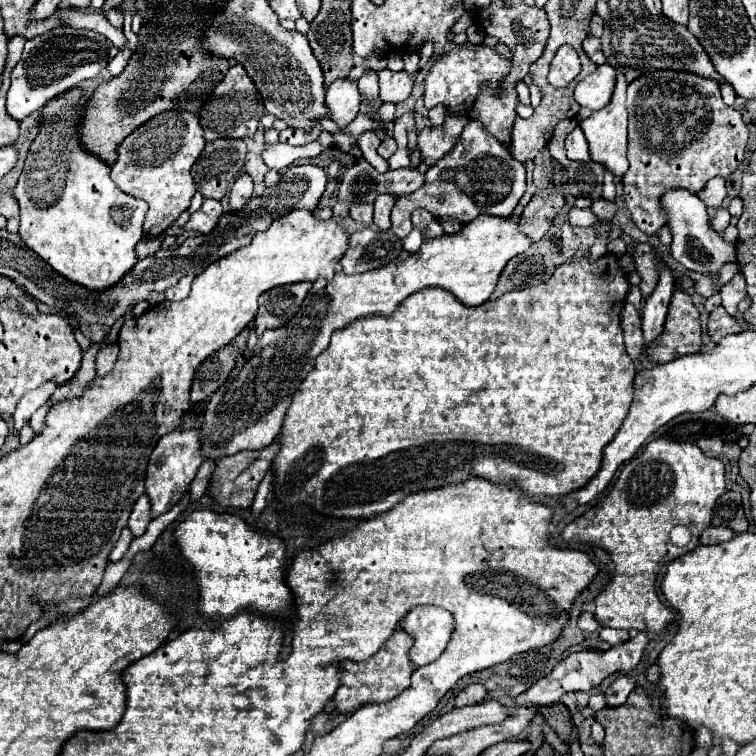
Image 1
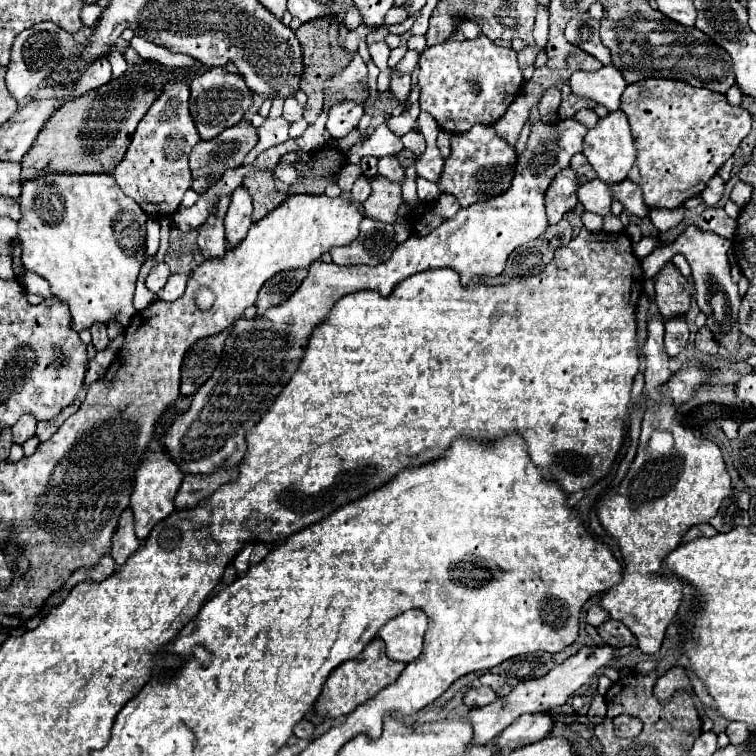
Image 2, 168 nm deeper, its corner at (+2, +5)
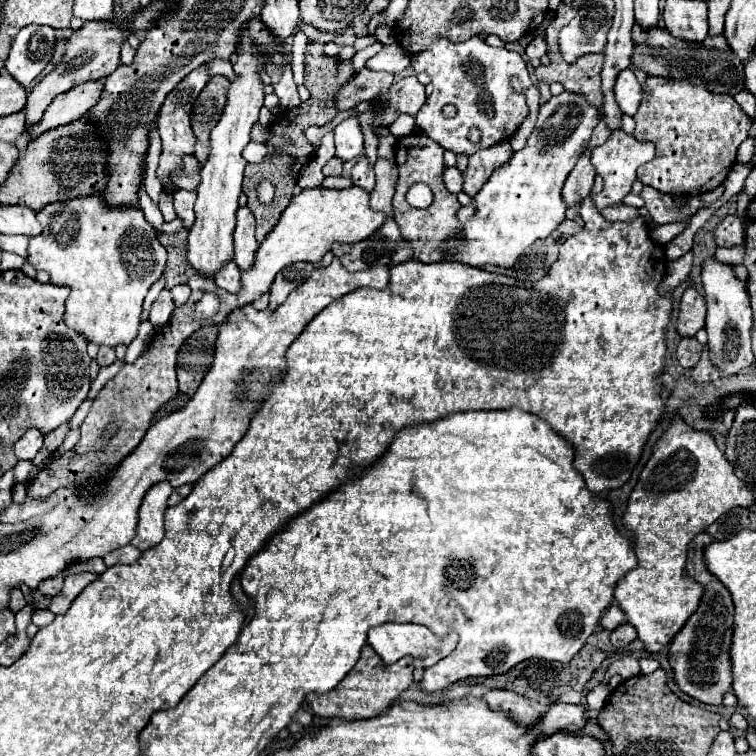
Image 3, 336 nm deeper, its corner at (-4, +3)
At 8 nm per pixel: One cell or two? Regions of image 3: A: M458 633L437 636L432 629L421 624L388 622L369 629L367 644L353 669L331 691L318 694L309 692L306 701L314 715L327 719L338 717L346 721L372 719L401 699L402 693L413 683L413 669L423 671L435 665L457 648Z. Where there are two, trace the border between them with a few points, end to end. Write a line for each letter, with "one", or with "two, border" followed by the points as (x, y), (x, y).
A: two, border (367, 644), (382, 660), (389, 664), (408, 655), (412, 660), (414, 668)

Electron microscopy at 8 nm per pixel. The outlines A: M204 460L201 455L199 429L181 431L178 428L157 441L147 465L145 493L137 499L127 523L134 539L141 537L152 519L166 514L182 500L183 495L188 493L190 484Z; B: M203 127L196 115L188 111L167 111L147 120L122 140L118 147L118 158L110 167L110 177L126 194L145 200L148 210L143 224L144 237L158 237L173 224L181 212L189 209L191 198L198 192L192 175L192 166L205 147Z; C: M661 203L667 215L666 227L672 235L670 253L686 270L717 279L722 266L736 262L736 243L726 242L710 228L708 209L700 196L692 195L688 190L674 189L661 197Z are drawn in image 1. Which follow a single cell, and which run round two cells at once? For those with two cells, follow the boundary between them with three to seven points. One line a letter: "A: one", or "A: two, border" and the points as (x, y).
A: two, border (145, 492), (150, 506), (149, 515), (152, 518)
B: one
C: one

